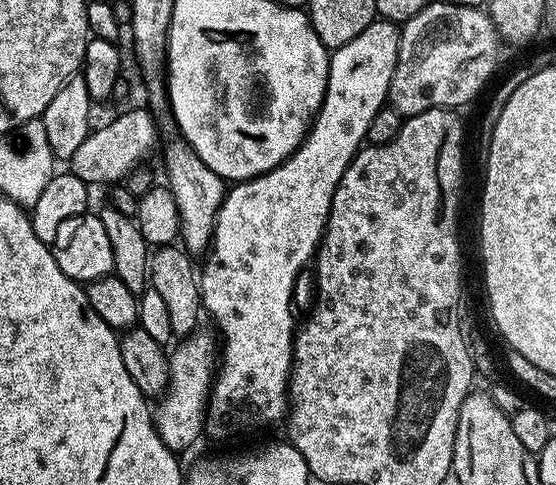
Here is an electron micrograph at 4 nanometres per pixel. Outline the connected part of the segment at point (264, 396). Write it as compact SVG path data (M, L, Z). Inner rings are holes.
M380 18L373 21L371 26L367 26L367 30L363 30L363 34L359 34L359 38L351 38L351 42L347 42L347 46L336 49L329 57L329 82L327 84L327 90L325 91L325 101L321 104L320 111L317 112L315 121L313 122L311 129L309 130L307 137L302 141L301 147L297 149L296 152L278 168L273 168L272 171L265 173L263 176L254 176L251 180L242 180L240 182L234 183L232 187L226 191L225 199L221 203L221 209L217 212L217 225L213 228L213 238L211 241L211 253L213 252L213 260L209 261L205 266L205 273L202 271L199 276L199 287L201 289L201 302L206 313L210 312L215 319L221 323L221 332L225 335L225 344L223 340L223 356L225 352L225 365L220 365L219 375L214 381L214 387L207 405L207 432L213 436L225 436L229 432L229 428L249 428L252 424L273 424L281 416L281 396L283 400L283 393L287 388L287 379L291 371L291 365L293 362L293 342L295 339L295 324L293 328L293 316L289 313L289 303L293 300L293 283L297 280L297 275L301 272L301 267L304 266L305 262L314 255L317 245L320 243L321 235L325 232L325 224L329 220L329 211L331 210L331 202L333 201L333 189L341 183L343 174L349 169L349 163L353 160L353 157L357 155L359 149L362 147L363 141L369 135L369 127L371 122L375 118L375 114L381 111L382 108L386 107L388 98L389 98L389 87L391 86L391 78L395 74L395 66L397 65L397 59L399 58L399 50L401 49L401 34L398 28L398 25L391 20L382 20Z

